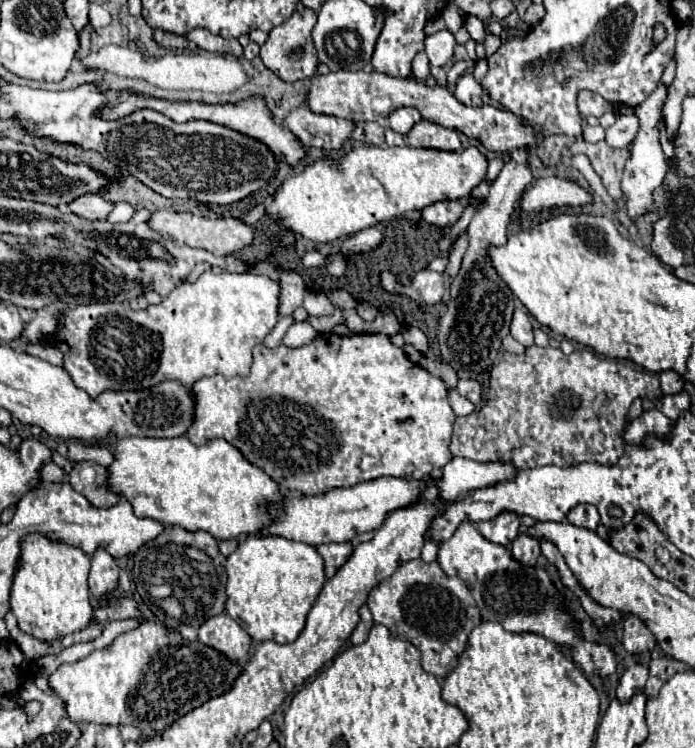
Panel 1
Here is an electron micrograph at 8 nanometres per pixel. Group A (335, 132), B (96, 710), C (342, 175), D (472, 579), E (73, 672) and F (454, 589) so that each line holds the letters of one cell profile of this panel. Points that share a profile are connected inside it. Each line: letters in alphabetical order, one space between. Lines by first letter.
A
B E
C
D
F

